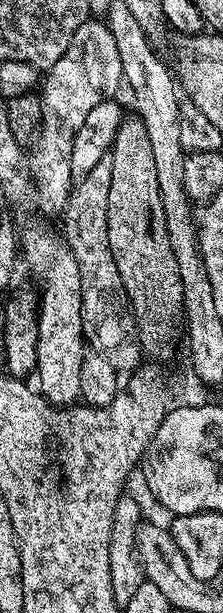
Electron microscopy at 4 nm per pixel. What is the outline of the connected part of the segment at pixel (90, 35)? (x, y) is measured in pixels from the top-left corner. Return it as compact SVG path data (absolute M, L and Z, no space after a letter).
M87 18L76 28L60 60L47 69L40 90L41 126L28 150L27 169L35 189L38 188L38 206L44 213L54 216L65 211L74 187L71 172L76 132L105 96L112 96L119 86L121 88L123 80L118 49L107 23L98 18Z

